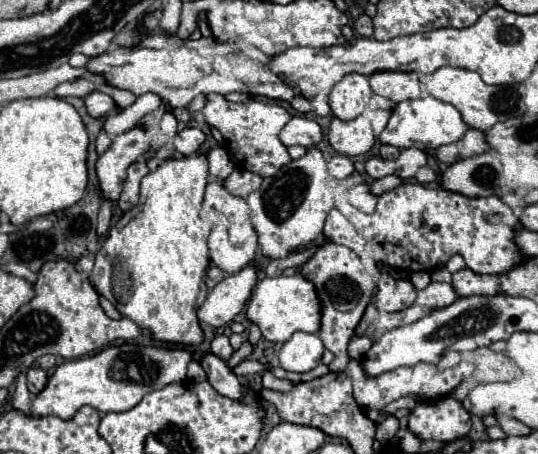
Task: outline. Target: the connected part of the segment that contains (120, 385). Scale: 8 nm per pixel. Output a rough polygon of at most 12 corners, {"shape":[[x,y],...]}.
{"shape":[[110,346],[66,360],[32,416],[126,412],[184,382],[184,348]]}

